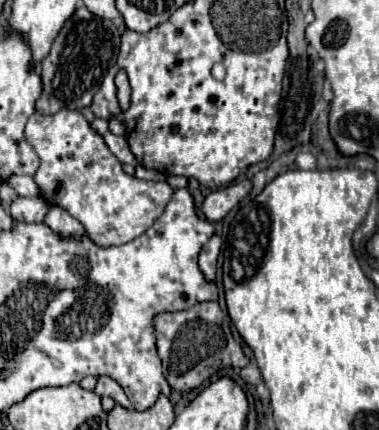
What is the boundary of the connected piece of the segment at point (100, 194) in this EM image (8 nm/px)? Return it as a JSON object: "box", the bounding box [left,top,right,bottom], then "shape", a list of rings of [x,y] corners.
{"box":[25,108,173,248],"shape":[[[61,108],[55,114],[35,112],[27,120],[25,138],[41,160],[33,176],[41,188],[41,196],[79,220],[87,236],[95,244],[101,244],[101,248],[119,246],[141,236],[141,232],[153,226],[173,196],[173,188],[167,182],[147,182],[125,174],[103,136],[91,128],[79,110]]]}

